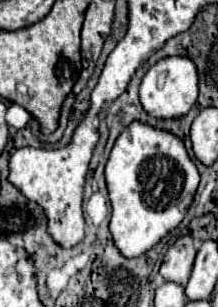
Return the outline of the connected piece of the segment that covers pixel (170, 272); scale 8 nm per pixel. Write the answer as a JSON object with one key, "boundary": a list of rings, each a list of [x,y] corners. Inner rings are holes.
{"boundary":[[[190,235],[180,237],[166,251],[166,257],[162,259],[162,265],[160,265],[160,275],[164,277],[164,281],[186,285],[194,265],[194,257],[196,257],[196,249],[194,249],[192,237]]]}

